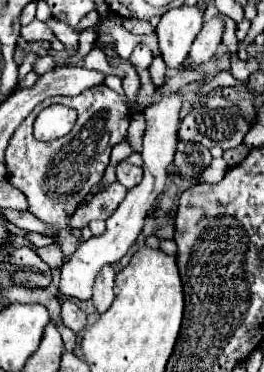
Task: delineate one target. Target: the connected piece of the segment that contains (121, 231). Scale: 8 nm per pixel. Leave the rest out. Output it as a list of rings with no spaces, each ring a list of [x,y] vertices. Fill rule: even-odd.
[[[180,89],[176,93],[162,95],[160,101],[156,101],[154,105],[150,105],[150,107],[144,109],[146,131],[144,131],[144,147],[142,147],[142,153],[140,153],[142,155],[142,161],[144,161],[144,165],[142,165],[144,179],[136,187],[128,189],[126,199],[118,205],[118,209],[106,221],[106,233],[100,235],[100,237],[90,237],[88,241],[82,241],[76,247],[76,253],[72,253],[72,257],[68,261],[64,261],[64,265],[60,267],[60,271],[62,271],[60,291],[64,295],[76,297],[76,299],[90,299],[92,297],[94,277],[102,269],[102,265],[116,263],[122,255],[126,255],[126,251],[130,249],[130,245],[140,235],[148,211],[154,207],[158,195],[164,189],[164,183],[166,183],[166,177],[168,177],[168,165],[174,159],[174,151],[176,151],[176,143],[178,143],[176,131],[178,131],[180,109],[182,109],[184,99],[186,99],[186,91]]]

